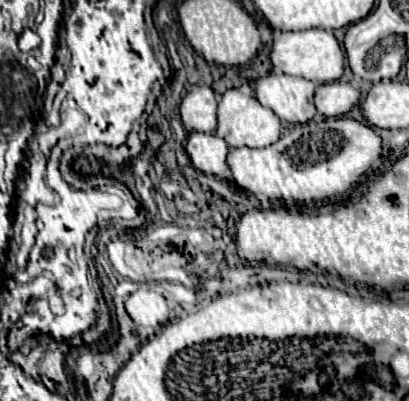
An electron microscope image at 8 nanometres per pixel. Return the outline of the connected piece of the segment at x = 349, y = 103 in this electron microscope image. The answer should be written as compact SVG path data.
M342 81L324 83L316 89L314 95L316 109L326 117L346 115L358 103L358 99L360 99L360 91L350 83L342 83Z

